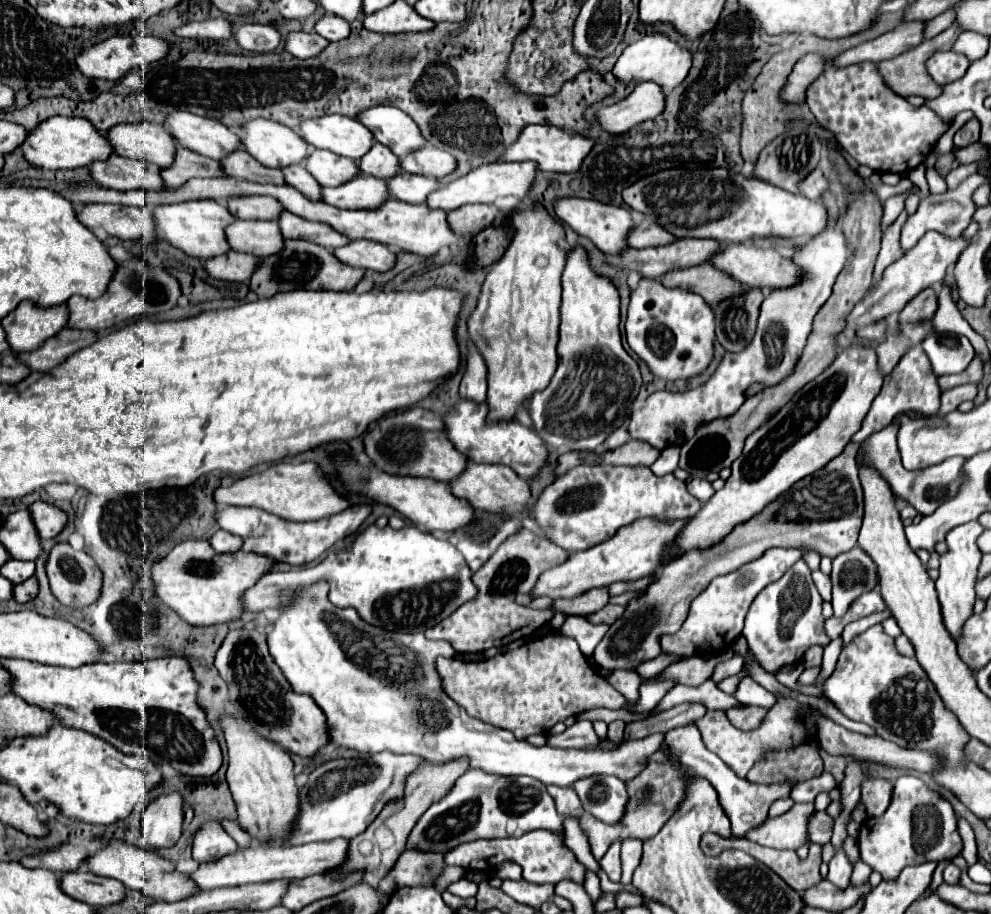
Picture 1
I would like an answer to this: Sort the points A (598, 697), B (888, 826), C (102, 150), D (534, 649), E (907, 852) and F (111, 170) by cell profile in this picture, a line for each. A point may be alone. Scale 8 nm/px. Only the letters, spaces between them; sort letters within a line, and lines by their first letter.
A D
B E
C
F

